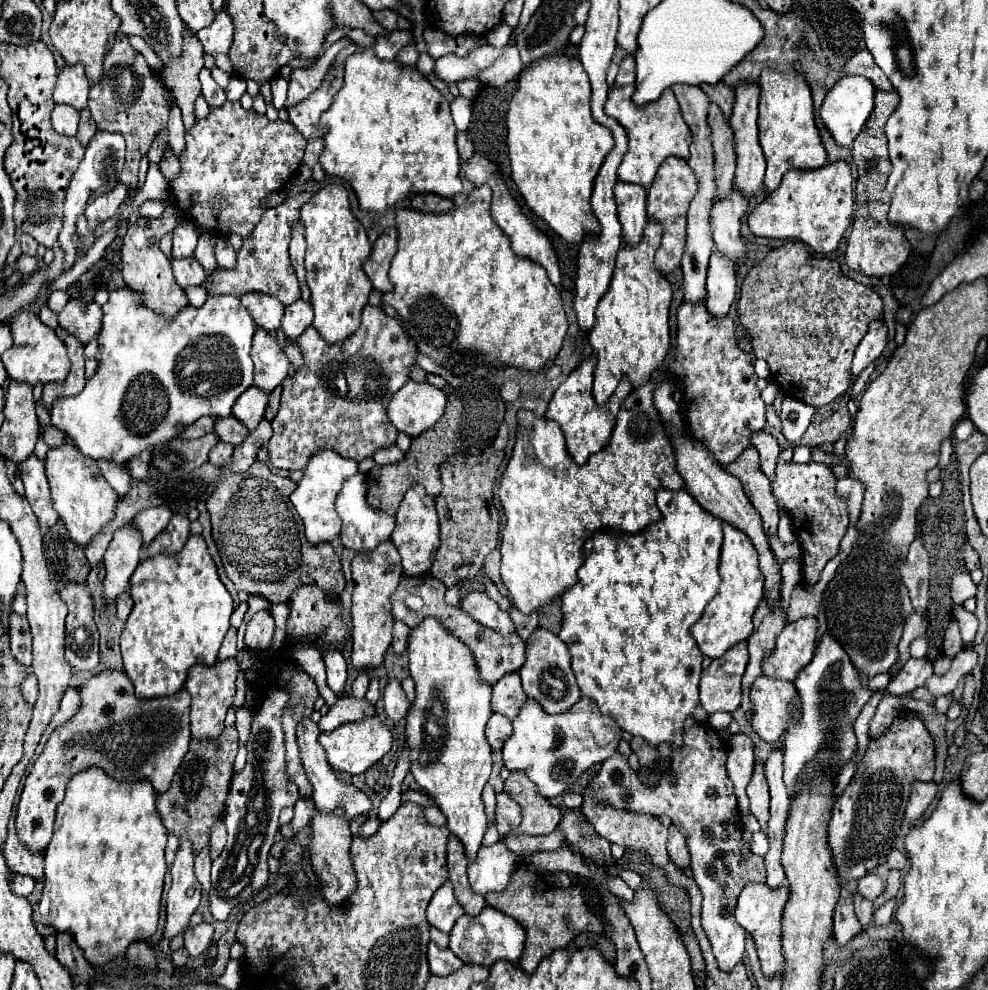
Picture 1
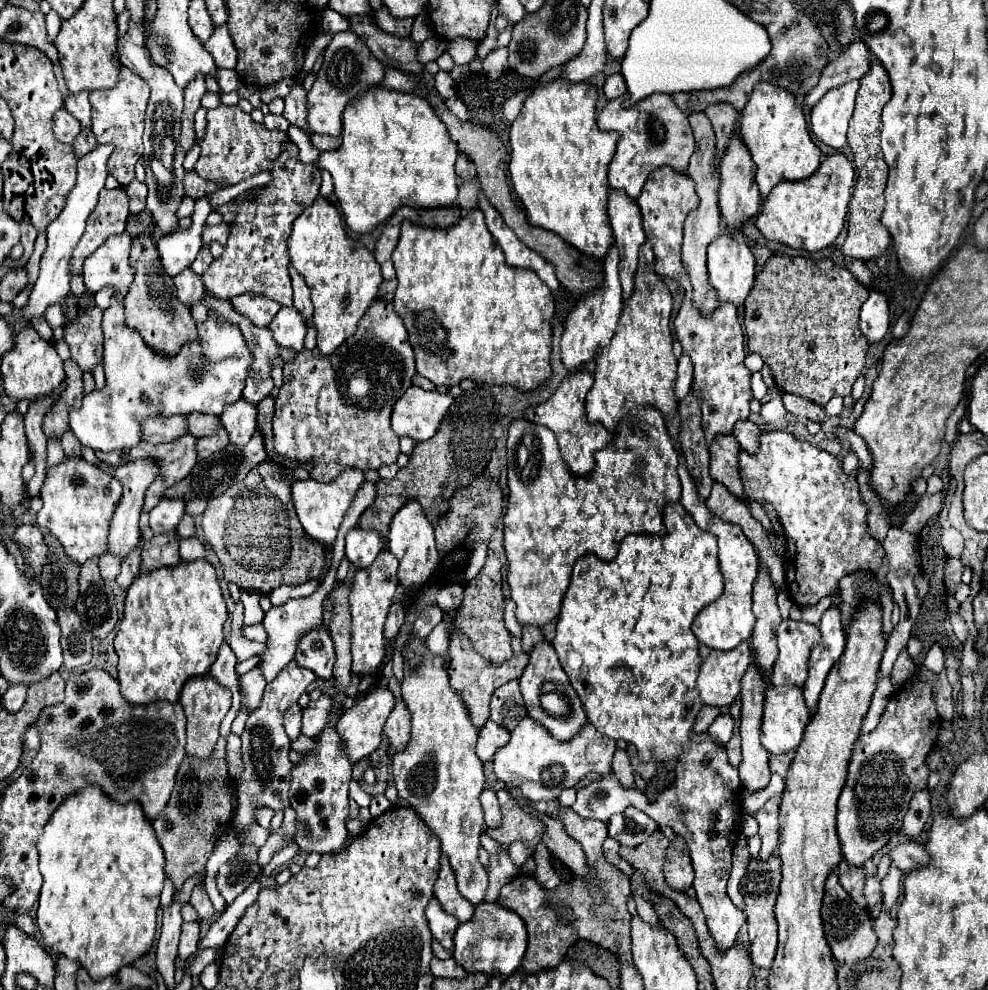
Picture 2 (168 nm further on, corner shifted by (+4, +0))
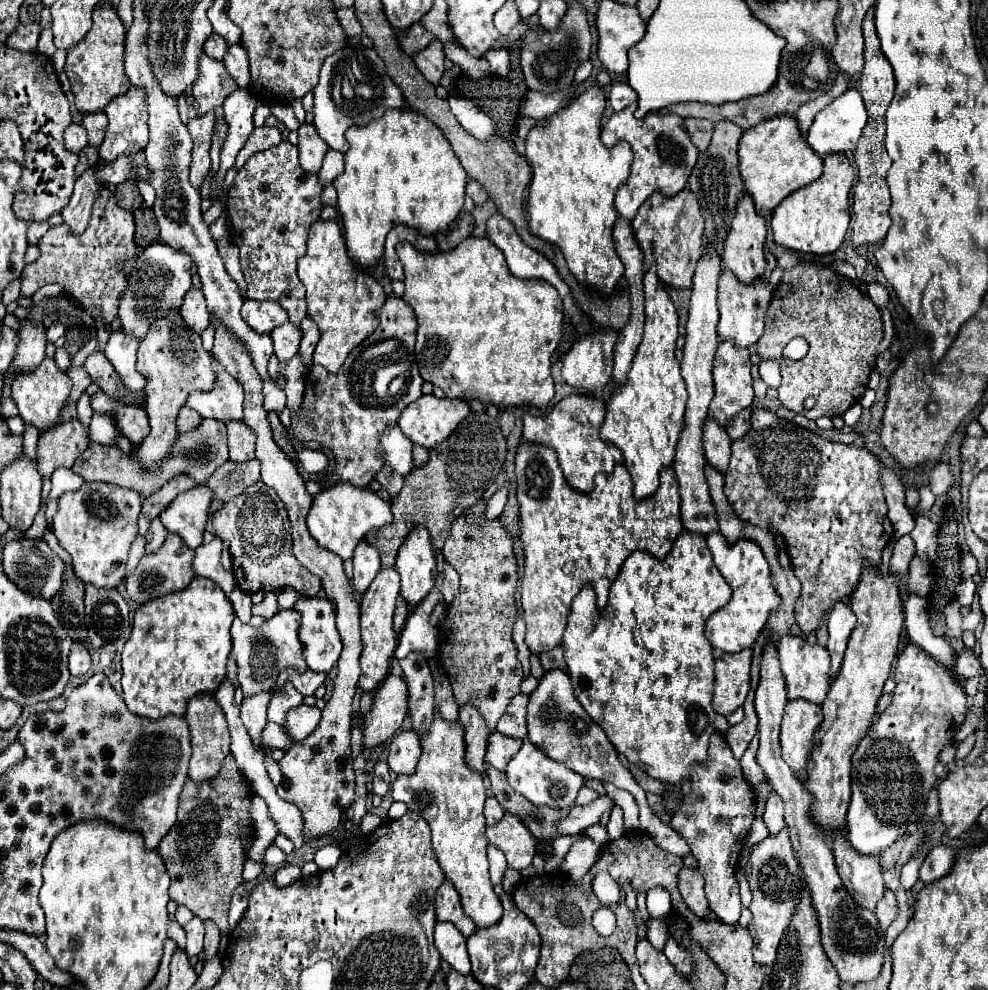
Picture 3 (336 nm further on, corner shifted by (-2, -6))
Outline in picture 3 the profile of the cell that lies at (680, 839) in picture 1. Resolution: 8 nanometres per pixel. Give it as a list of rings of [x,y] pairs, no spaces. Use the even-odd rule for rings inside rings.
[[[683,869],[679,875],[679,891],[683,895],[685,905],[701,919],[709,915],[707,897],[703,891],[703,877],[697,869]]]

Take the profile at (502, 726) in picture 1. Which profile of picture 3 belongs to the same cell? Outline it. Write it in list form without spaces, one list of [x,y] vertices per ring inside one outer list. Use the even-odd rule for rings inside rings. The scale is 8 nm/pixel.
[[[493,733],[489,737],[485,761],[491,763],[493,767],[497,767],[499,771],[505,771],[507,763],[521,749],[521,745],[523,745],[521,739],[513,739],[513,737],[507,737],[507,735],[501,735],[501,733]]]

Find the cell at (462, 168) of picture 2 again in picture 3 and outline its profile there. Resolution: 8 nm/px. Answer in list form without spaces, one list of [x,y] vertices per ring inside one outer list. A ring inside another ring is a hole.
[[[469,181],[469,183],[467,183],[467,195],[473,199],[475,205],[483,205],[483,203],[489,199],[487,191],[485,191],[485,189],[481,187],[481,183],[477,183],[477,181]]]

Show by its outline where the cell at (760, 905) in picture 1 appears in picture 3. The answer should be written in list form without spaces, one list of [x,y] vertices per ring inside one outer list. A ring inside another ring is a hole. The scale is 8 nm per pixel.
[[[781,831],[777,835],[765,837],[761,843],[751,847],[751,855],[747,861],[747,881],[753,893],[753,901],[749,905],[749,911],[753,919],[749,921],[747,929],[753,937],[753,957],[759,965],[771,965],[777,955],[779,941],[789,927],[789,921],[799,905],[801,891],[803,891],[803,877],[799,861],[793,855],[793,847],[789,843],[787,831]]]

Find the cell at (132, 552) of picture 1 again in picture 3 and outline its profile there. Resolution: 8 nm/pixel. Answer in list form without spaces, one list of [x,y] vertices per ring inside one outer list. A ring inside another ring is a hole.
[[[171,313],[167,319],[157,319],[145,339],[139,343],[137,351],[137,371],[147,379],[147,415],[149,418],[149,437],[139,447],[139,463],[157,465],[169,453],[173,439],[179,435],[175,427],[175,417],[181,405],[185,405],[189,393],[213,389],[217,375],[211,367],[211,355],[201,347],[201,337],[185,327],[179,313]]]

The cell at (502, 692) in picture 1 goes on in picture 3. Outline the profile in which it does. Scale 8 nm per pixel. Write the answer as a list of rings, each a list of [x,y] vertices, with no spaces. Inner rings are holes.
[[[519,693],[517,697],[513,697],[513,701],[507,705],[505,713],[501,715],[501,719],[497,723],[497,731],[507,737],[523,739],[527,735],[525,713],[527,713],[527,695]]]

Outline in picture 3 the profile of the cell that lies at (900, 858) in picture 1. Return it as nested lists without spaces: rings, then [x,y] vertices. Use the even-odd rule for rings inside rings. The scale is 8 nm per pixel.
[[[943,845],[933,847],[927,853],[927,857],[925,857],[925,861],[919,869],[919,879],[923,883],[933,883],[933,881],[943,879],[951,871],[951,867],[955,863],[955,857],[957,857],[957,853],[949,847],[943,847]]]

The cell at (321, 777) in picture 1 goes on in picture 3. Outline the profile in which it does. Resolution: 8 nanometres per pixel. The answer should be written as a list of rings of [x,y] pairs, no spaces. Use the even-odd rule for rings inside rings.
[[[283,685],[281,689],[275,689],[267,707],[267,721],[285,723],[285,713],[297,705],[303,703],[303,695],[297,693],[297,689],[293,689],[293,685]]]

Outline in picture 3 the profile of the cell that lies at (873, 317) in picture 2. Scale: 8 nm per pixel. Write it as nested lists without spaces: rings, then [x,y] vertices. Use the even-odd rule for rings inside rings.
[[[867,281],[867,295],[875,303],[875,307],[887,307],[889,291],[879,281]]]

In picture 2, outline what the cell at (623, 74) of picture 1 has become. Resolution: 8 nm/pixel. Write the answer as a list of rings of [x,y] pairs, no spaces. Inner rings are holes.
[[[615,73],[615,75],[609,75],[605,85],[603,85],[603,91],[609,99],[615,99],[615,97],[621,97],[623,93],[627,93],[627,87],[625,87],[625,81],[623,81],[623,75],[621,73]]]

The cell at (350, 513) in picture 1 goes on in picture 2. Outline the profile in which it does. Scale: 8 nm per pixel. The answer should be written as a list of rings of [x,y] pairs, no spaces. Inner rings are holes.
[[[351,529],[345,537],[347,547],[347,559],[357,567],[369,567],[373,563],[373,559],[377,557],[377,553],[381,551],[381,547],[385,545],[383,535],[379,535],[379,531],[363,531],[363,529]]]

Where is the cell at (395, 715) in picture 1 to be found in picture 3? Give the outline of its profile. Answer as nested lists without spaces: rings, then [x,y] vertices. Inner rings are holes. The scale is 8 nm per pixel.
[[[401,731],[391,741],[387,765],[397,775],[411,775],[411,773],[415,773],[419,755],[421,755],[421,745],[419,745],[417,733]]]

